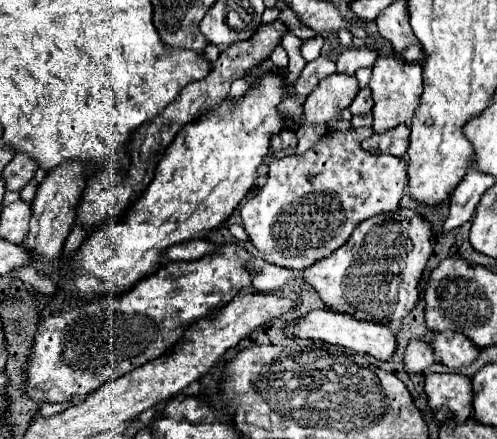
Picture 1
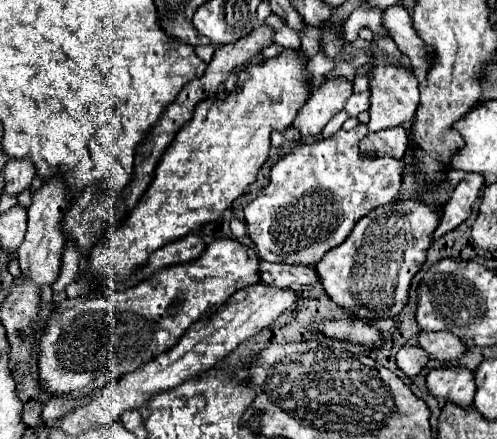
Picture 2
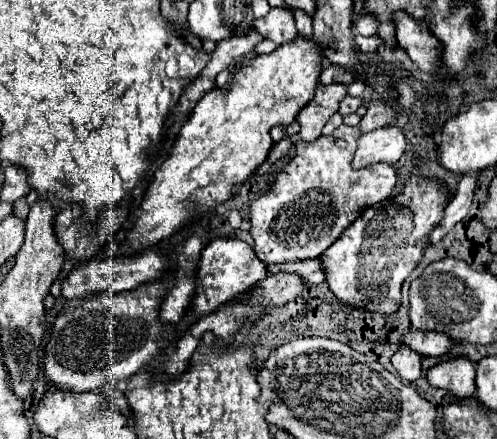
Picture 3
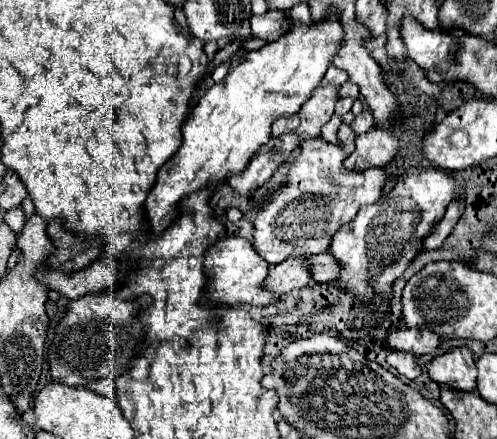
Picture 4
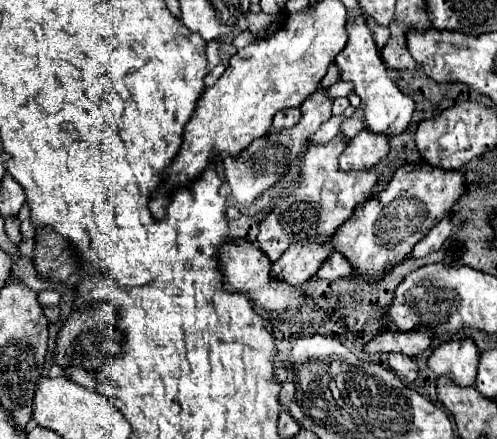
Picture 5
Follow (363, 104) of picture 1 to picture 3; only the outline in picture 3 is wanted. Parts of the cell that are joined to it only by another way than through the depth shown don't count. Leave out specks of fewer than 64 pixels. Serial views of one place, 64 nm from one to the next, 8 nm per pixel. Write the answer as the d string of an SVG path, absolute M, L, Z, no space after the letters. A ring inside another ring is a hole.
M346 96L342 102L340 102L340 114L346 116L346 114L352 114L358 110L358 106L362 104L362 98L354 98L354 96Z

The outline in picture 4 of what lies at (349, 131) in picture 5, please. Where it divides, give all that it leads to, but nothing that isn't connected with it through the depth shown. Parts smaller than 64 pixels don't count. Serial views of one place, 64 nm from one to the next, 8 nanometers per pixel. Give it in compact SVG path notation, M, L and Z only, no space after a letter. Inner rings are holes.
M364 110L360 116L356 116L356 120L354 120L350 126L352 126L352 130L354 130L356 134L364 134L364 132L372 130L376 124L372 124L372 112Z

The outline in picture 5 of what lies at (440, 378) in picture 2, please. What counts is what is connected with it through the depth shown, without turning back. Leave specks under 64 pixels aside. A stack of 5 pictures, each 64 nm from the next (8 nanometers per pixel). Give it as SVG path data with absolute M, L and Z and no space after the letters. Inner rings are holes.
M452 340L434 348L428 368L436 376L448 376L458 386L474 386L478 358L480 354L472 340Z

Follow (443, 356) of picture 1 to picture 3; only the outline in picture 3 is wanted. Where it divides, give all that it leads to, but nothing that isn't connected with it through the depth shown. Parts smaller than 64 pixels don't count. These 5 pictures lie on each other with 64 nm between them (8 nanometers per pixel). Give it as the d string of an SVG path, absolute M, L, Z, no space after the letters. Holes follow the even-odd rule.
M410 330L404 336L404 346L412 348L424 356L444 356L452 350L452 340L444 332Z

